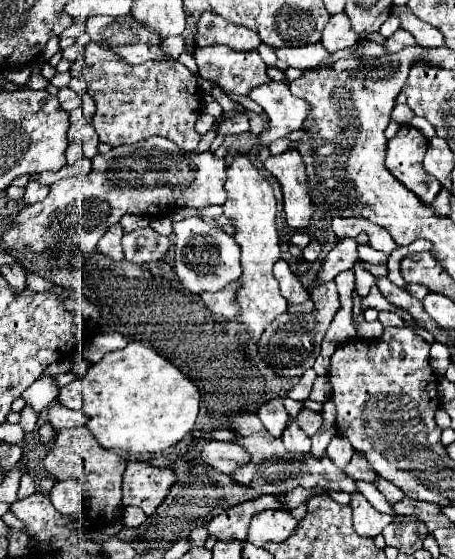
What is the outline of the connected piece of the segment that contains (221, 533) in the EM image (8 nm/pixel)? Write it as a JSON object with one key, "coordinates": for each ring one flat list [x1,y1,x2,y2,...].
{"coordinates":[[260,495,258,499,244,501,240,505,234,505,218,513,208,523,208,531,210,535,216,535,218,541,246,541,246,529,250,525,250,519,258,515,258,511,266,511,266,509,276,511,286,507,272,495]]}

